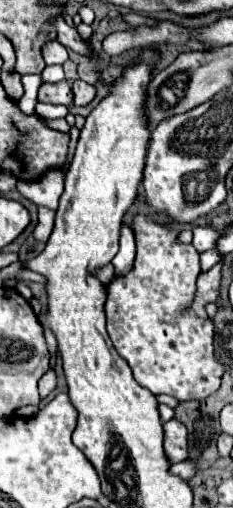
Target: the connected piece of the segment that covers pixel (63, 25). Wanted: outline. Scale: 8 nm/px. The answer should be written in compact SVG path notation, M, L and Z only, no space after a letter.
M58 17L58 19L54 21L54 25L56 25L56 29L58 29L58 41L60 41L64 47L72 49L74 53L80 53L80 55L88 55L88 57L92 57L90 49L86 47L86 43L84 43L82 37L78 35L78 31L72 29L62 17Z

